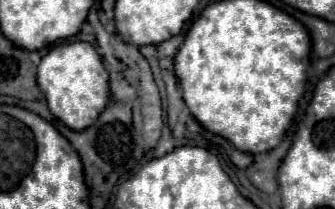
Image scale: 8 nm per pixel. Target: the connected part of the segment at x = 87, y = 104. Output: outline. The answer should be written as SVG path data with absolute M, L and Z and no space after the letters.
M72 42L52 48L38 66L38 88L44 92L50 112L76 132L92 126L112 102L108 72L90 42Z

